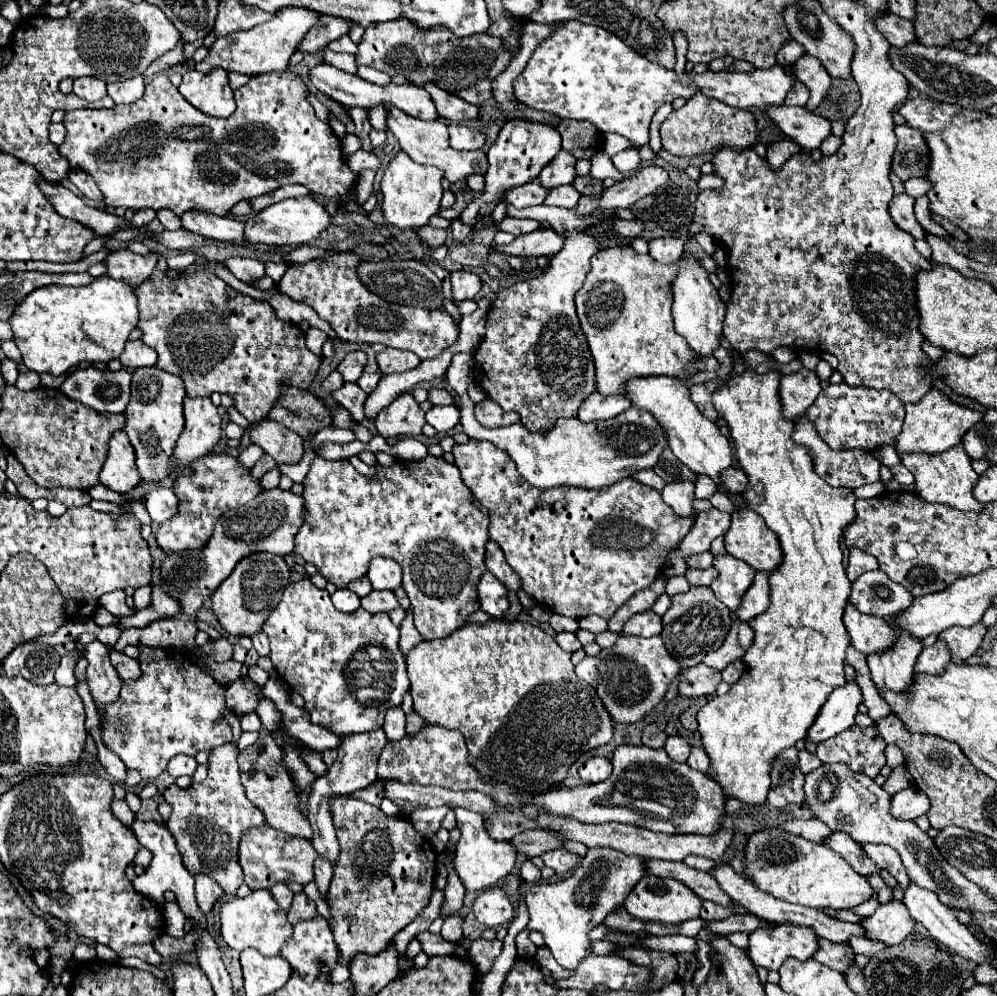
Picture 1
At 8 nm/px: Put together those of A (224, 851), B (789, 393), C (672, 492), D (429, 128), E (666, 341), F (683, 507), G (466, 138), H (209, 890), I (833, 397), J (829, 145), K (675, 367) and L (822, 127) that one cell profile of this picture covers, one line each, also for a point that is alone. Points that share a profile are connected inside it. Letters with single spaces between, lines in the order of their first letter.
A
B
C F
D
E K
G
H
I
J
L

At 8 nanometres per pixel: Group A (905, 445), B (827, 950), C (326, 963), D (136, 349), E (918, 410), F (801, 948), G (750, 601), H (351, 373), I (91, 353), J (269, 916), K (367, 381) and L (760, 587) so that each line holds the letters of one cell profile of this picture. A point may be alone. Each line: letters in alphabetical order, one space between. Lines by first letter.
A E
B
C
D
F
G L
H
I
J
K

